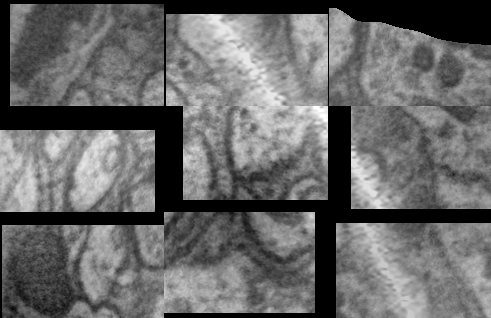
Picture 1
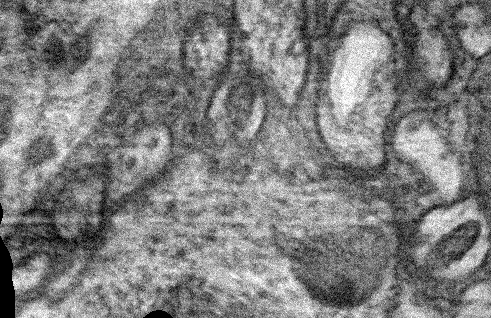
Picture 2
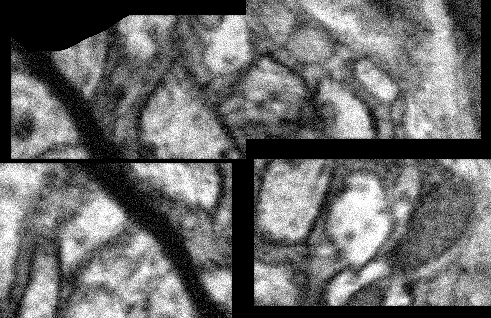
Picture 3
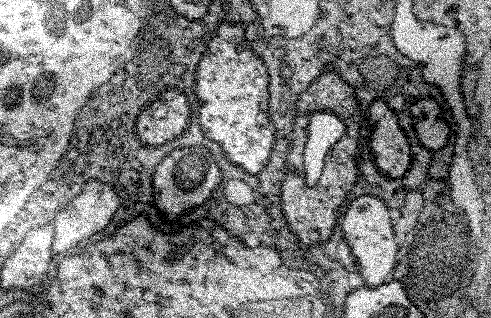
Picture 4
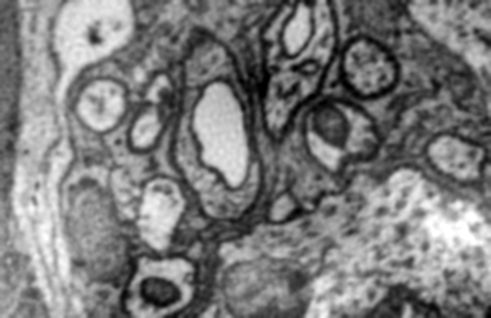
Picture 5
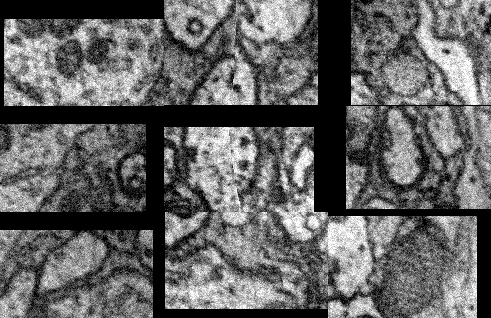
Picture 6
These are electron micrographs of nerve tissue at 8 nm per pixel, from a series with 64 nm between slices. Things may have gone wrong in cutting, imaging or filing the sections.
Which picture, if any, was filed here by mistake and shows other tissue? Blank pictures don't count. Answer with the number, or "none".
none

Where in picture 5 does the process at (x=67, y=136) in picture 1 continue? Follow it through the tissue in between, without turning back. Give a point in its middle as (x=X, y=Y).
(x=100, y=106)

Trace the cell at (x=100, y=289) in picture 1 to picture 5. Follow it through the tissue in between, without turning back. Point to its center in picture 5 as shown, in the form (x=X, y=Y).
(x=161, y=205)

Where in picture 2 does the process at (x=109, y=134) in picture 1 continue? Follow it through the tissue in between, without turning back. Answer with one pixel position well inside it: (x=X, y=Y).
(x=436, y=62)

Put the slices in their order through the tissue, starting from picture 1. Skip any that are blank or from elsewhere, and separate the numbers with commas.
1, 3, 6, 4, 2, 5

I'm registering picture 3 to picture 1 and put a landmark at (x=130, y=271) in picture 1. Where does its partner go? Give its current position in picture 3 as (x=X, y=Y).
(x=316, y=245)

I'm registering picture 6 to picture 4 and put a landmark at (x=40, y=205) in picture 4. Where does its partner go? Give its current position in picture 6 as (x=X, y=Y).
(x=28, y=241)

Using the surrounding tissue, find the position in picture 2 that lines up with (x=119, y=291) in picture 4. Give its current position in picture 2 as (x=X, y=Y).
(x=171, y=237)

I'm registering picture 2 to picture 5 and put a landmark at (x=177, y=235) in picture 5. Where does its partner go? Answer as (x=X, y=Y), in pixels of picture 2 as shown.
(x=428, y=177)

